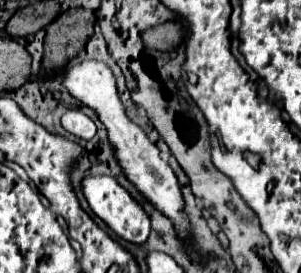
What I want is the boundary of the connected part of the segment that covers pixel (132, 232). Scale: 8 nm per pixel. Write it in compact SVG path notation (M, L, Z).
M86 175L82 179L82 193L90 205L90 209L124 241L142 245L150 233L150 219L142 211L142 207L116 183L114 177L108 175Z

